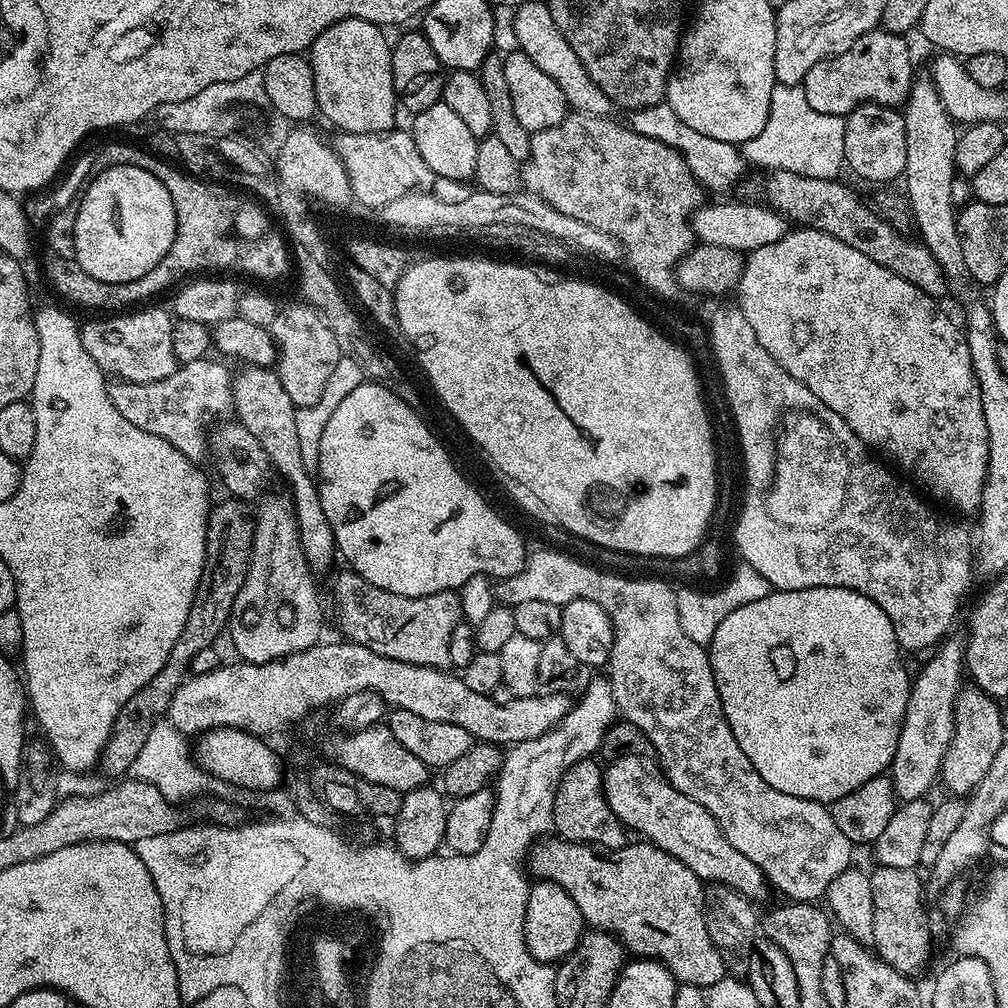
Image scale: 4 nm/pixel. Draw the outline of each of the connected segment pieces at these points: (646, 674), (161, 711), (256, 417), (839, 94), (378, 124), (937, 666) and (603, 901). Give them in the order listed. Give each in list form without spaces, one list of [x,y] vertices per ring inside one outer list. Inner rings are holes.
[[[548,548],[541,552],[533,551],[520,573],[495,585],[495,599],[504,606],[522,602],[550,602],[561,606],[575,600],[598,602],[598,606],[602,606],[611,618],[614,630],[614,646],[606,672],[609,672],[607,675],[619,715],[646,734],[655,755],[660,755],[660,764],[664,767],[662,772],[668,783],[682,794],[694,798],[698,806],[706,806],[718,822],[722,834],[726,834],[730,846],[746,854],[754,866],[761,868],[767,883],[771,887],[773,884],[784,898],[792,902],[816,902],[819,896],[820,899],[827,897],[830,882],[834,882],[834,878],[838,878],[838,874],[853,863],[854,845],[848,841],[846,834],[842,834],[842,830],[838,830],[831,811],[825,805],[817,800],[774,790],[774,786],[765,782],[762,774],[750,766],[750,758],[742,754],[742,746],[738,746],[738,738],[734,738],[734,730],[730,730],[724,717],[705,645],[694,642],[690,634],[682,630],[676,601],[677,589],[660,580],[650,580],[654,578],[627,580],[624,577],[627,575],[592,564],[583,564],[564,552],[551,552]]]
[[[235,498],[227,499],[221,504],[213,503],[208,513],[209,529],[221,528],[220,545],[217,548],[215,545],[214,551],[205,563],[202,578],[194,590],[194,602],[190,602],[190,614],[186,618],[186,626],[182,626],[182,634],[178,634],[178,642],[174,642],[174,650],[170,650],[166,666],[162,666],[159,674],[145,688],[138,690],[138,694],[134,694],[134,698],[130,698],[126,706],[122,706],[112,727],[110,738],[100,751],[98,768],[108,776],[120,778],[131,773],[134,758],[138,758],[146,737],[150,735],[154,718],[163,717],[167,713],[172,691],[183,684],[189,675],[194,654],[198,654],[198,650],[213,647],[217,643],[215,640],[220,635],[222,637],[225,635],[232,607],[246,578],[248,564],[251,562],[255,530],[253,513],[251,511],[248,513],[249,505]]]
[[[244,366],[241,369],[240,373],[235,373],[232,381],[235,419],[242,426],[246,426],[246,430],[250,430],[254,438],[258,438],[258,446],[266,450],[273,469],[288,483],[288,488],[292,491],[290,501],[296,513],[298,538],[309,569],[313,574],[328,571],[331,573],[332,563],[338,560],[336,539],[330,526],[330,518],[326,518],[326,510],[322,510],[322,498],[317,481],[313,473],[308,472],[306,466],[302,466],[302,446],[298,443],[296,421],[297,407],[290,402],[290,394],[286,394],[279,374],[271,367]]]
[[[869,30],[845,53],[829,56],[828,61],[832,63],[830,90],[826,92],[824,100],[828,102],[822,104],[822,114],[847,118],[860,104],[881,104],[887,108],[903,105],[914,81],[908,42],[905,37],[893,32]]]
[[[358,18],[340,20],[330,25],[316,36],[310,49],[310,59],[314,70],[314,90],[319,115],[325,116],[340,132],[371,134],[371,132],[391,132],[397,127],[396,112],[398,101],[392,77],[392,50],[390,40],[384,37],[385,29],[379,24],[371,24]]]
[[[953,638],[943,641],[931,653],[920,673],[912,680],[912,693],[906,706],[906,714],[898,750],[892,759],[890,775],[896,791],[897,801],[922,800],[929,794],[932,783],[937,783],[944,756],[952,741],[954,732],[954,702],[958,698],[962,681],[966,676],[966,648]]]
[[[544,838],[531,849],[526,868],[536,880],[549,880],[562,886],[562,890],[574,898],[574,906],[578,906],[589,929],[612,933],[633,957],[664,964],[677,985],[710,986],[725,979],[726,969],[720,951],[706,930],[705,885],[694,874],[694,870],[678,862],[678,858],[663,852],[655,844],[639,843],[630,842],[616,852],[601,854],[591,844],[572,844],[559,838]]]

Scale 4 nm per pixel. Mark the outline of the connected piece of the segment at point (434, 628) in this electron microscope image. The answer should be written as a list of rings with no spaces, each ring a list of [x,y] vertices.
[[[337,571],[331,579],[333,578],[332,604],[336,607],[336,620],[344,631],[345,641],[361,644],[374,650],[374,654],[382,654],[386,658],[394,658],[398,662],[406,662],[414,666],[447,669],[451,665],[450,642],[452,635],[462,624],[460,597],[455,591],[425,596],[403,596],[394,594],[390,590],[382,590],[374,586],[374,582],[366,582],[366,578],[362,578],[354,571],[343,571],[340,573]]]

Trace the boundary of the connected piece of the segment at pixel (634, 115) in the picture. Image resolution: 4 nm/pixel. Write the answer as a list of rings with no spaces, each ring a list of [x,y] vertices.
[[[666,102],[633,111],[629,116],[631,118],[628,119],[628,124],[635,132],[676,149],[685,160],[694,179],[709,191],[712,189],[720,192],[730,189],[743,176],[745,170],[748,170],[747,160],[737,145],[720,142],[691,129]]]

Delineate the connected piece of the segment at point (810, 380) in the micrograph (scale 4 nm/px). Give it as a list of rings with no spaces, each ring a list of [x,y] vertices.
[[[803,226],[790,230],[778,242],[755,248],[754,251],[747,253],[744,273],[738,287],[739,294],[738,306],[746,322],[750,322],[758,342],[762,342],[766,351],[791,376],[798,378],[798,382],[802,382],[810,390],[814,390],[814,394],[818,394],[818,398],[822,398],[822,402],[826,402],[826,406],[830,406],[830,410],[834,410],[834,414],[838,414],[838,418],[842,418],[844,424],[850,426],[854,434],[858,434],[862,443],[875,450],[881,457],[889,456],[884,458],[891,461],[901,473],[913,472],[926,487],[932,488],[937,484],[958,507],[979,509],[980,495],[988,478],[988,431],[986,418],[982,414],[982,394],[974,378],[974,366],[961,325],[957,321],[956,325],[936,305],[939,303],[933,297],[927,296],[921,288],[914,286],[906,278],[878,266],[874,258],[866,258],[866,254],[854,250],[854,246],[846,246],[846,242],[838,242],[838,238],[830,238],[830,234],[819,232],[817,228]]]

